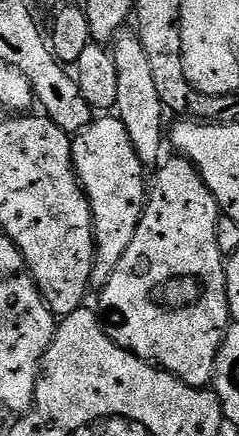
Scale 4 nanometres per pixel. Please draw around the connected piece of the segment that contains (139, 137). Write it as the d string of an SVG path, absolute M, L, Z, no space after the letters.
M124 31L118 34L113 42L113 56L117 67L117 103L113 110L114 116L118 117L121 123L125 123L125 131L129 131L129 140L133 142L137 159L141 159L143 166L158 166L161 161L159 152L163 145L165 149L165 106L161 95L157 95L153 67L149 67L149 55L145 55L145 47L138 32Z

